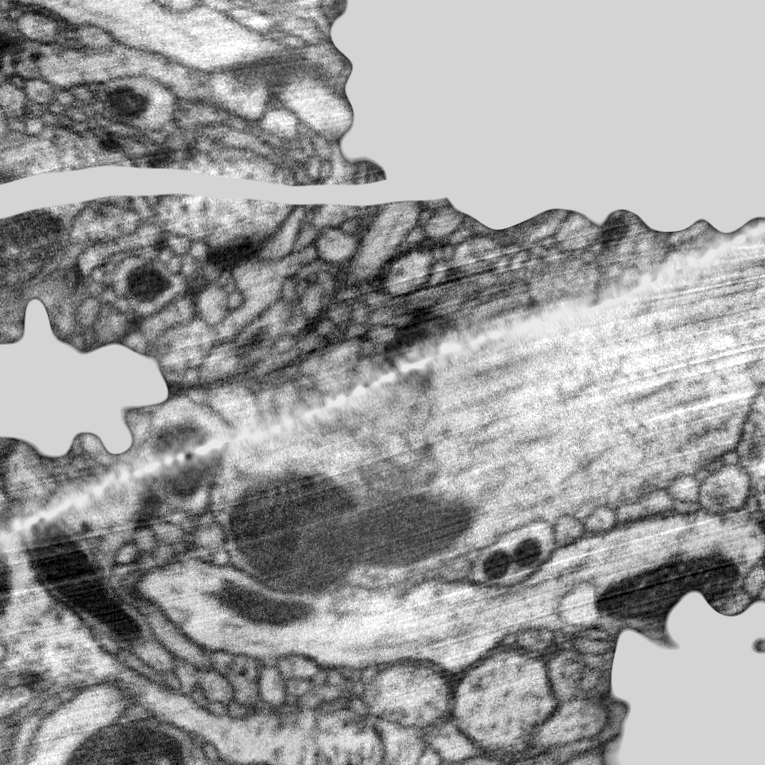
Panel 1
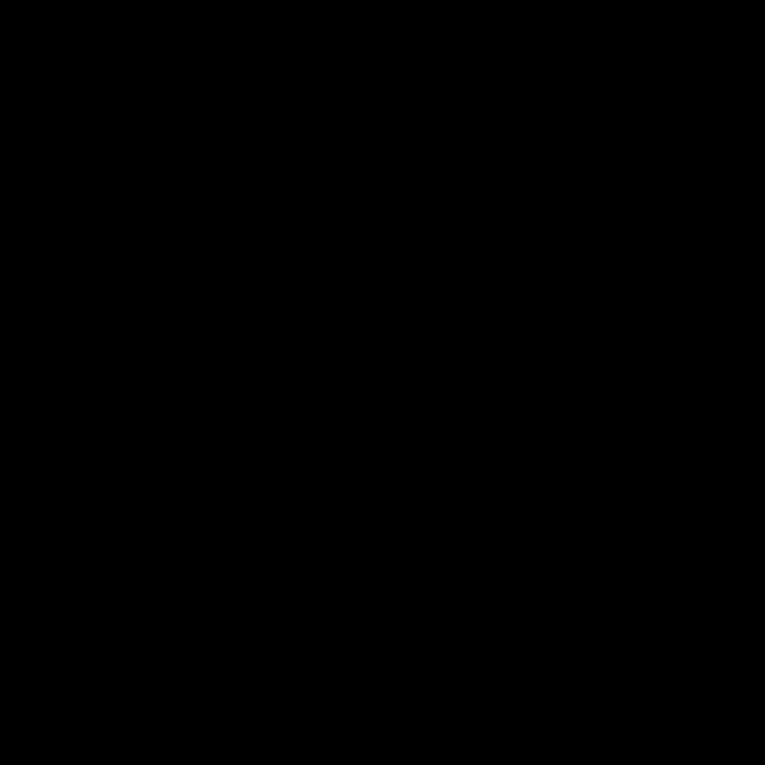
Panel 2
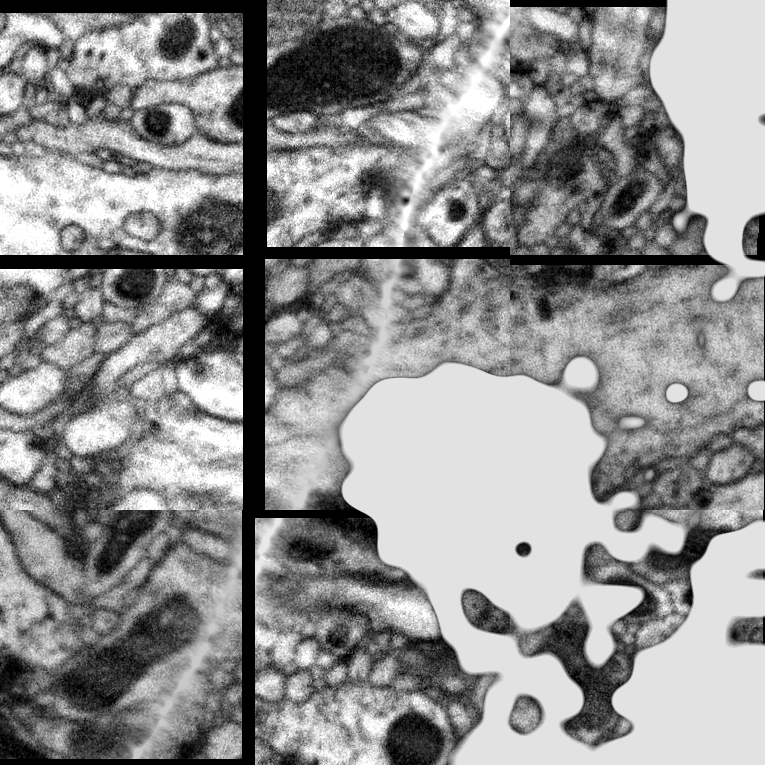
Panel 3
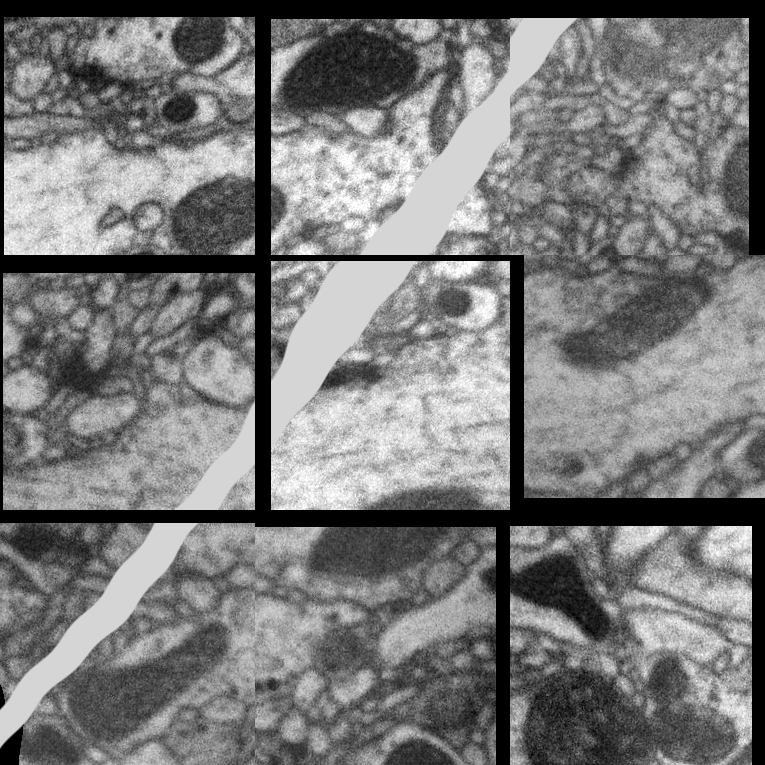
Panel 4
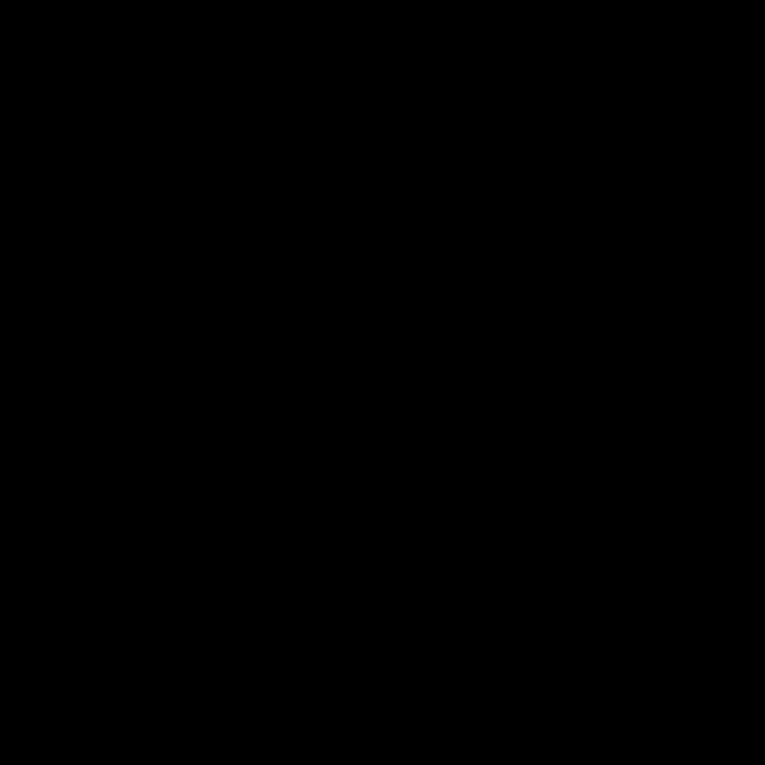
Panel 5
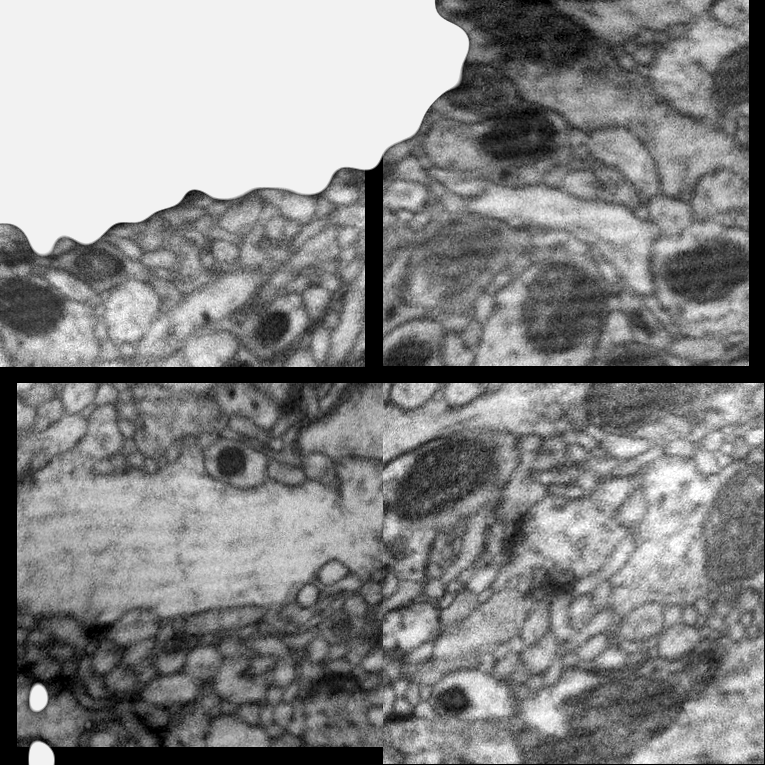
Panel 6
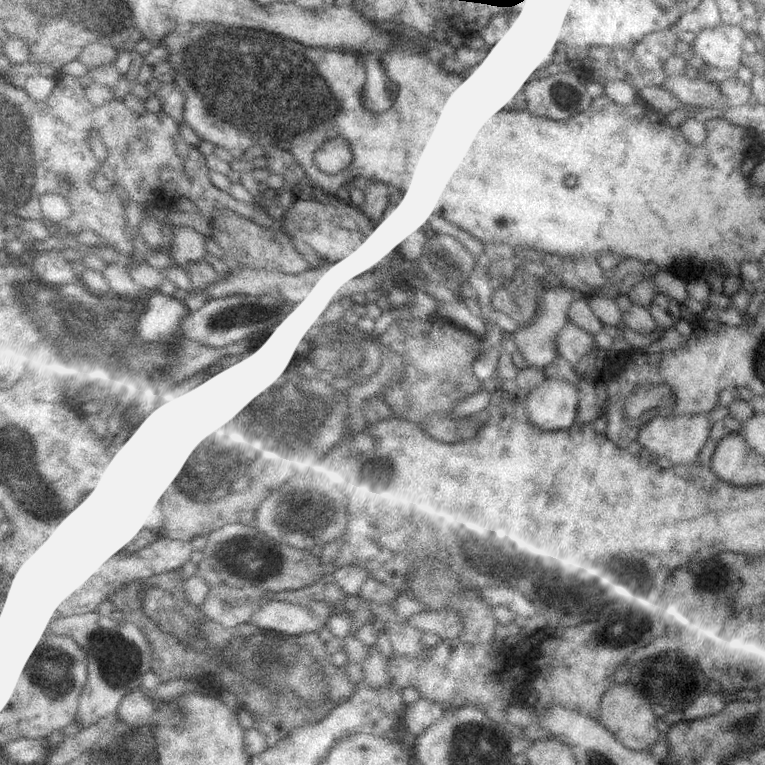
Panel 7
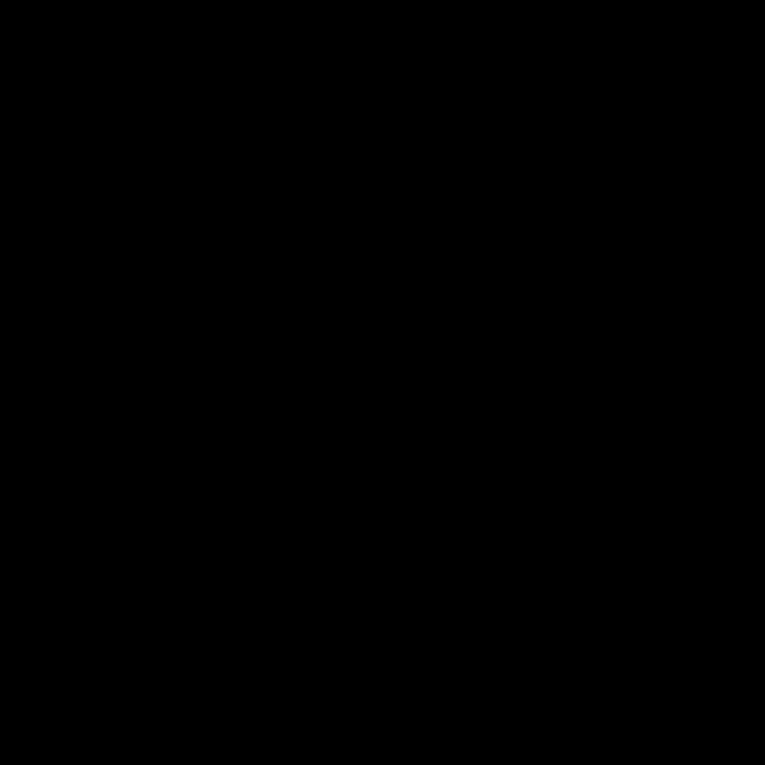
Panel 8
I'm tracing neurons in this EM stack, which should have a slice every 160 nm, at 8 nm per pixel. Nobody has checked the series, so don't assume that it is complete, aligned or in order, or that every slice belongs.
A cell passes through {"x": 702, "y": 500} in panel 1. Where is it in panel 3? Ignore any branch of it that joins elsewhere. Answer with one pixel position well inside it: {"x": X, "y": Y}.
{"x": 728, "y": 467}

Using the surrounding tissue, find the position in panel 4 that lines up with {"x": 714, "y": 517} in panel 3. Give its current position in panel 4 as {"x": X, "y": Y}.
{"x": 714, "y": 564}

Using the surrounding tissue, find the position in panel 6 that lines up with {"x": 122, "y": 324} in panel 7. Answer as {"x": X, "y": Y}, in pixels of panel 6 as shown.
{"x": 610, "y": 715}

